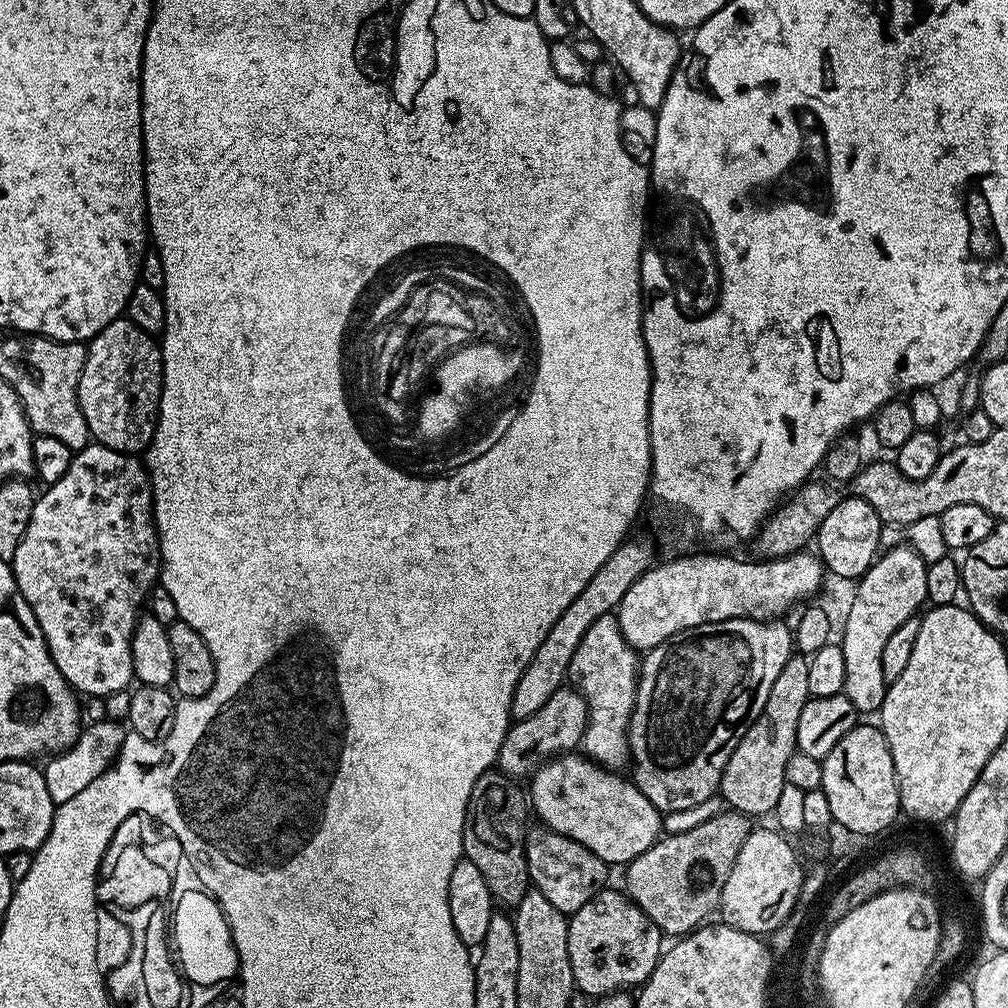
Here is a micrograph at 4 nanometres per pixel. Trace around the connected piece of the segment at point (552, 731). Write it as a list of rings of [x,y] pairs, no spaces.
[[[561,686],[557,692],[550,694],[550,699],[546,702],[546,706],[542,706],[542,710],[537,710],[536,713],[530,714],[530,718],[525,720],[515,721],[509,727],[506,738],[500,747],[498,757],[499,771],[505,776],[513,778],[531,777],[532,773],[544,763],[545,760],[550,760],[554,756],[563,756],[571,753],[573,750],[581,747],[584,739],[584,731],[588,725],[588,707],[584,701],[584,696],[581,692],[576,691],[571,686]]]

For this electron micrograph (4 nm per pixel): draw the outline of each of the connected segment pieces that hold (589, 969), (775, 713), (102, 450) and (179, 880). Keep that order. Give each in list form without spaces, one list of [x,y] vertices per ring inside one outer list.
[[[601,890],[568,921],[568,953],[572,982],[591,998],[611,996],[621,990],[632,990],[650,978],[660,960],[662,933],[633,900],[623,891]]]
[[[793,654],[786,666],[782,666],[782,674],[774,678],[774,686],[770,686],[770,698],[762,714],[758,714],[738,746],[734,746],[730,762],[726,762],[726,770],[722,770],[718,795],[731,811],[757,818],[779,806],[780,799],[786,793],[786,761],[790,754],[798,750],[798,717],[802,714],[802,706],[806,706],[809,699],[810,666],[803,655]]]
[[[89,442],[85,448],[79,449],[73,455],[72,461],[70,462],[70,470],[66,470],[66,474],[62,474],[62,478],[58,478],[58,482],[47,485],[41,491],[36,498],[36,505],[34,510],[30,514],[30,526],[26,526],[26,534],[22,534],[22,542],[18,542],[18,550],[14,550],[14,558],[12,559],[12,573],[16,579],[16,585],[18,590],[22,594],[22,598],[26,598],[26,602],[30,606],[30,610],[34,610],[34,618],[38,618],[38,626],[42,626],[42,634],[44,635],[44,641],[46,646],[50,650],[50,654],[54,658],[54,662],[58,666],[58,670],[63,676],[68,679],[68,683],[72,685],[73,689],[77,693],[83,694],[85,692],[88,696],[112,696],[115,692],[120,692],[128,683],[133,683],[134,677],[132,675],[132,635],[136,629],[136,622],[142,612],[142,605],[147,601],[148,593],[153,588],[157,587],[158,577],[160,574],[160,539],[156,533],[156,519],[154,518],[154,510],[152,509],[152,479],[148,476],[148,469],[142,463],[141,457],[136,454],[129,454],[127,452],[119,452],[113,448],[107,448],[104,444],[98,444],[95,442]]]
[[[132,808],[132,812],[128,812],[112,827],[112,836],[108,836],[108,844],[104,844],[104,852],[100,852],[100,860],[96,863],[96,869],[92,871],[92,925],[100,928],[100,892],[99,884],[104,884],[104,864],[108,864],[108,852],[112,852],[112,848],[116,848],[116,840],[120,840],[120,844],[124,844],[124,848],[128,848],[128,844],[132,844],[132,848],[136,848],[136,852],[140,852],[140,856],[144,856],[144,860],[148,860],[148,864],[156,864],[156,868],[160,868],[160,872],[164,872],[164,876],[168,876],[168,888],[171,892],[164,892],[164,896],[160,896],[160,924],[172,924],[174,922],[174,910],[178,910],[178,898],[181,893],[177,891],[178,885],[196,880],[194,874],[194,862],[192,856],[188,856],[188,848],[184,848],[184,840],[180,840],[180,832],[176,832],[176,828],[172,828],[172,824],[168,824],[168,820],[164,820],[163,814],[157,812],[148,812],[148,808]]]

